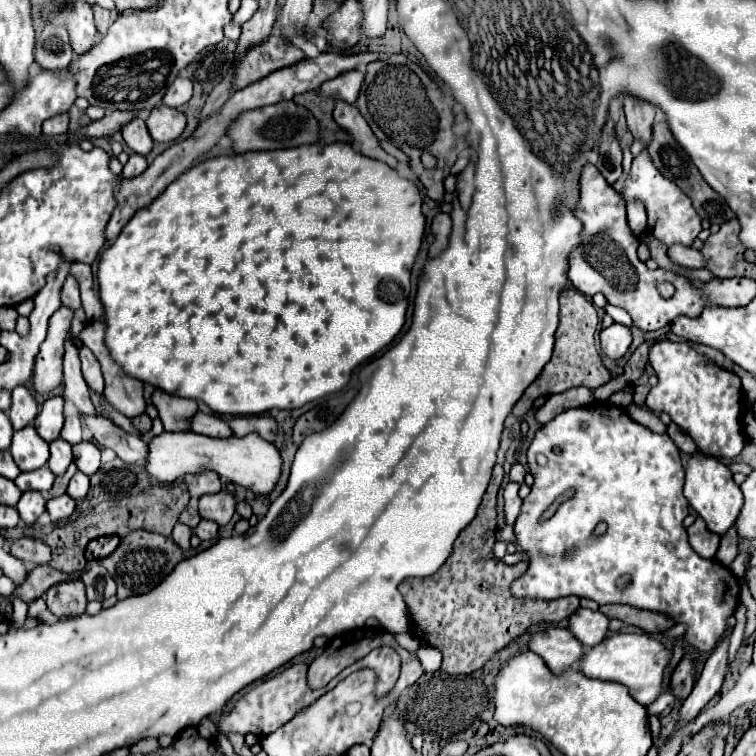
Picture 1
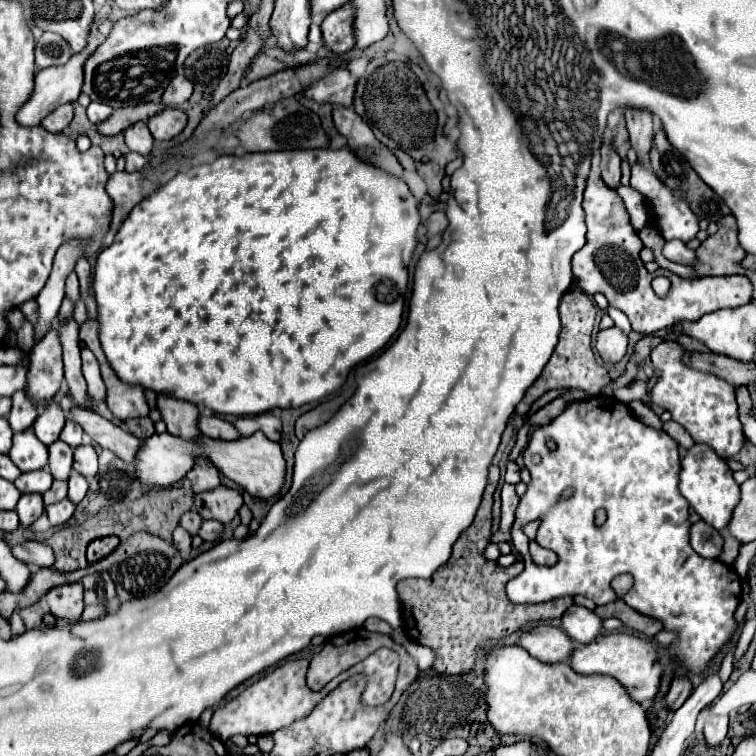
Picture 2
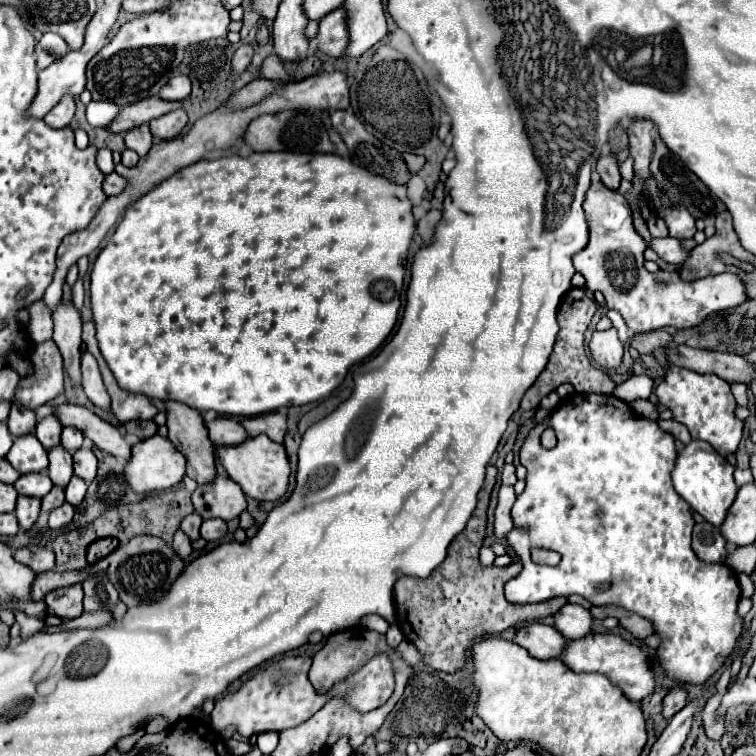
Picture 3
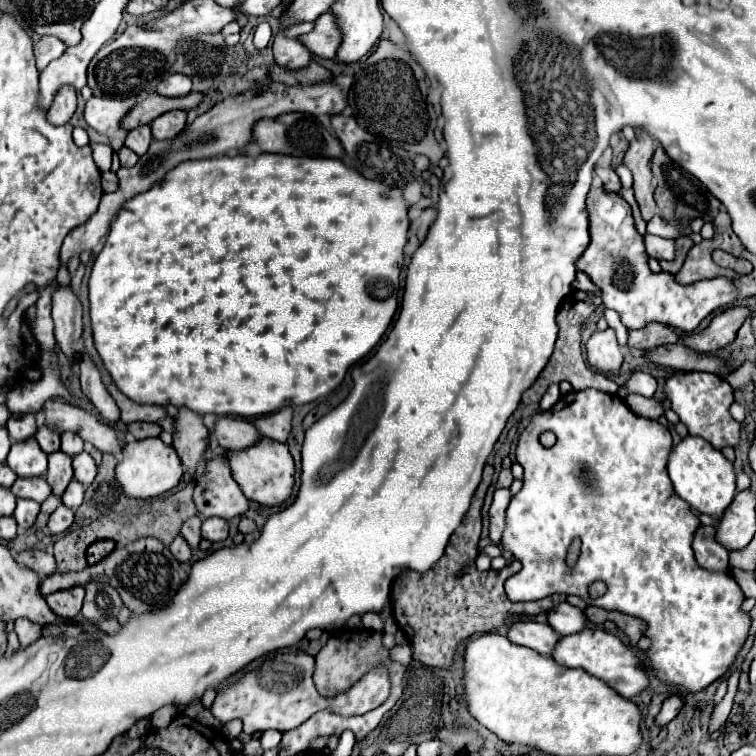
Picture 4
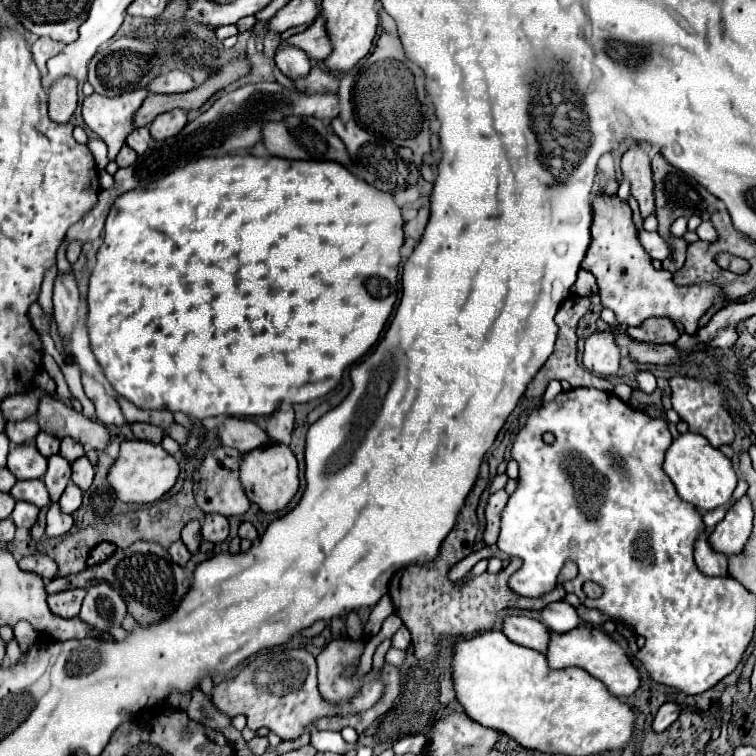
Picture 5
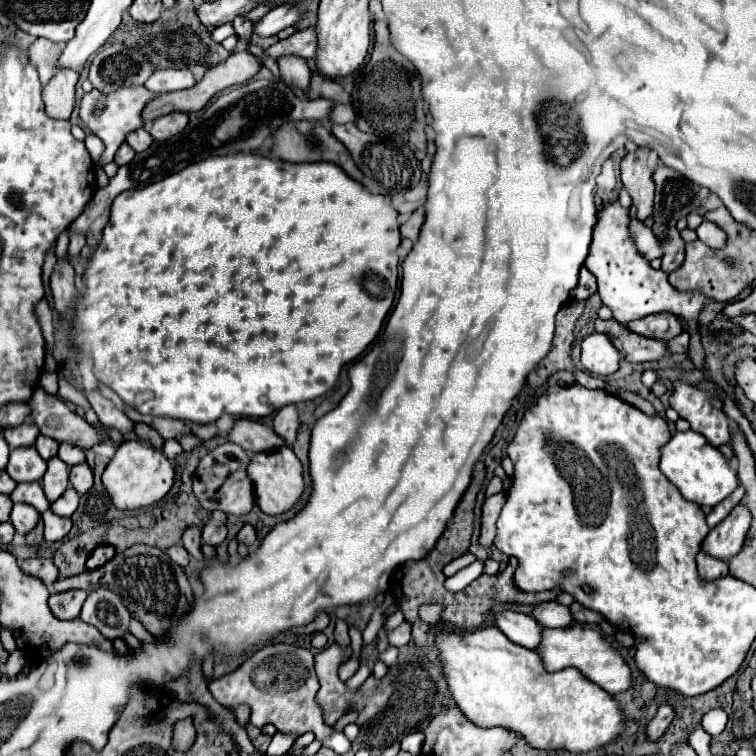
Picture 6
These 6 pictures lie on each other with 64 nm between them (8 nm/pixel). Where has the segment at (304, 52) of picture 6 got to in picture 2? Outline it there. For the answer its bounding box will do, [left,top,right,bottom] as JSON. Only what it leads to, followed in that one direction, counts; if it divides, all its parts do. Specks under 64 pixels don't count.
[322,2,356,54]

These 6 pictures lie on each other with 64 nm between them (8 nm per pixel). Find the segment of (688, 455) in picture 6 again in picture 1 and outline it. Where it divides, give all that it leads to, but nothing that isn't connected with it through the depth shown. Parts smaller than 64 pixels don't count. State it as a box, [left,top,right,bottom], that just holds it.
[684,452,744,534]

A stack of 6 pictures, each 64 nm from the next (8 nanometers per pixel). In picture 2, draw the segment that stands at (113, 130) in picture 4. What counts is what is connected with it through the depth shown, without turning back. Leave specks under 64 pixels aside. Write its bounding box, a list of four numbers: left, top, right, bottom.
[88,102,112,124]

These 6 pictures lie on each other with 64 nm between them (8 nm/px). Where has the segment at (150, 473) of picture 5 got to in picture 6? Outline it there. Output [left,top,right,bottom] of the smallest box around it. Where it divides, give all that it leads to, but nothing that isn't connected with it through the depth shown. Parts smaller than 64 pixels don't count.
[102,440,176,510]

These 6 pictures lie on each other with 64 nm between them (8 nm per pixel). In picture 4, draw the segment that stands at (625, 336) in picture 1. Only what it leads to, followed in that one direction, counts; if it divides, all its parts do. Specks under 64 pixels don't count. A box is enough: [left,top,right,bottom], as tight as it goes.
[586,328,622,372]

